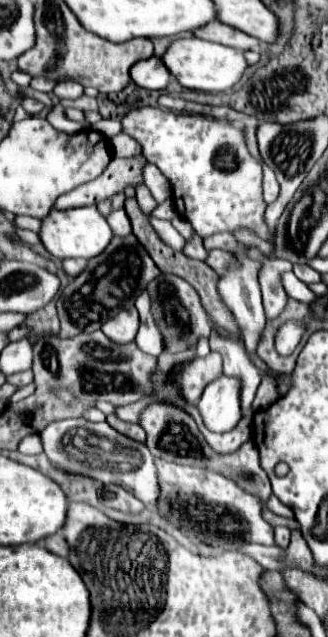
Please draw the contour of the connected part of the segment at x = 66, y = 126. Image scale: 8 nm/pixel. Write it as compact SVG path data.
M59 103L50 111L47 120L55 129L68 133L69 135L83 130L86 126L85 123L79 124L75 121L70 121L64 113L64 107Z

